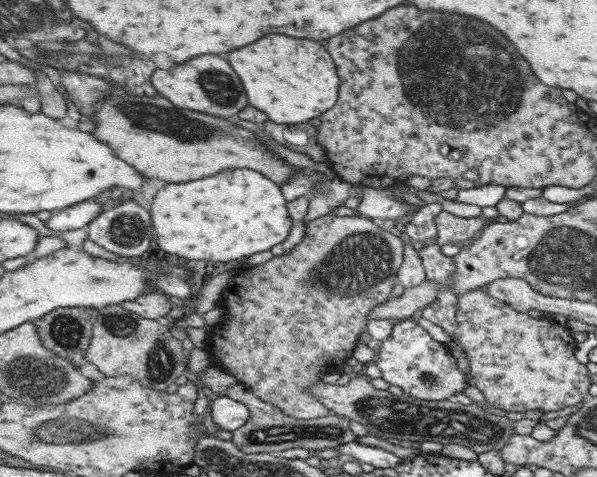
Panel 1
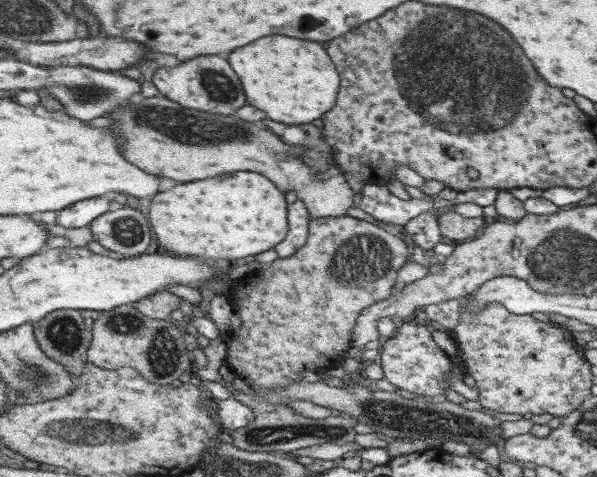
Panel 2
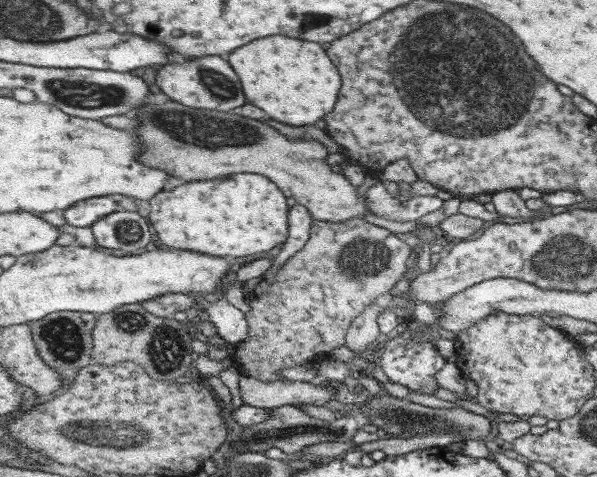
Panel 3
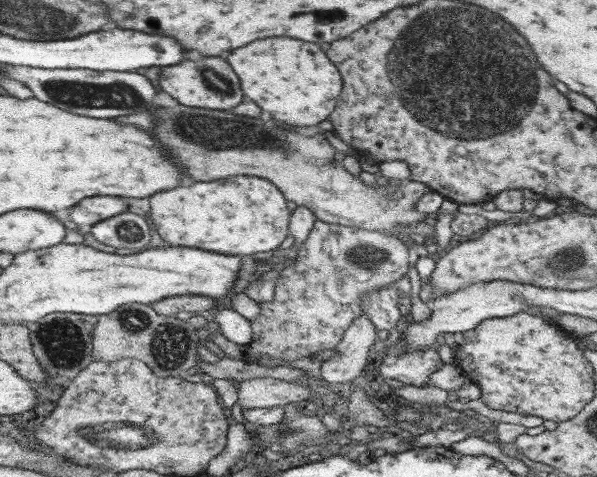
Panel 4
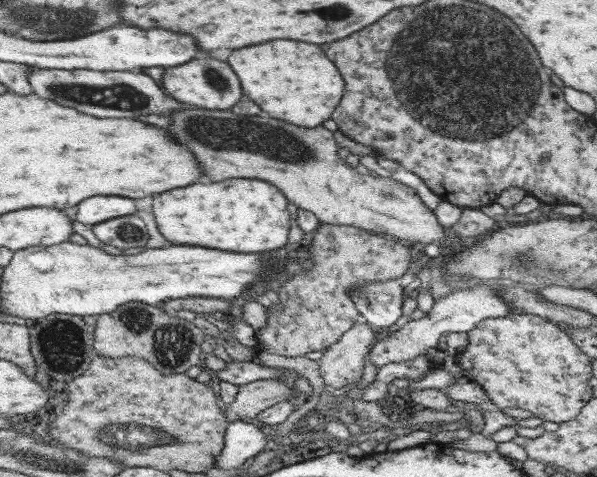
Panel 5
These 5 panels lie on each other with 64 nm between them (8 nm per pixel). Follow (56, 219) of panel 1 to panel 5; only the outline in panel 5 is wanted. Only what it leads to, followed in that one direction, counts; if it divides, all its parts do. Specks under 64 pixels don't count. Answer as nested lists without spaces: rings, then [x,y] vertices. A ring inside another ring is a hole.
[[[115,196],[87,198],[83,206],[76,208],[75,220],[90,227],[113,218],[137,214],[137,204],[133,198],[115,198]]]

